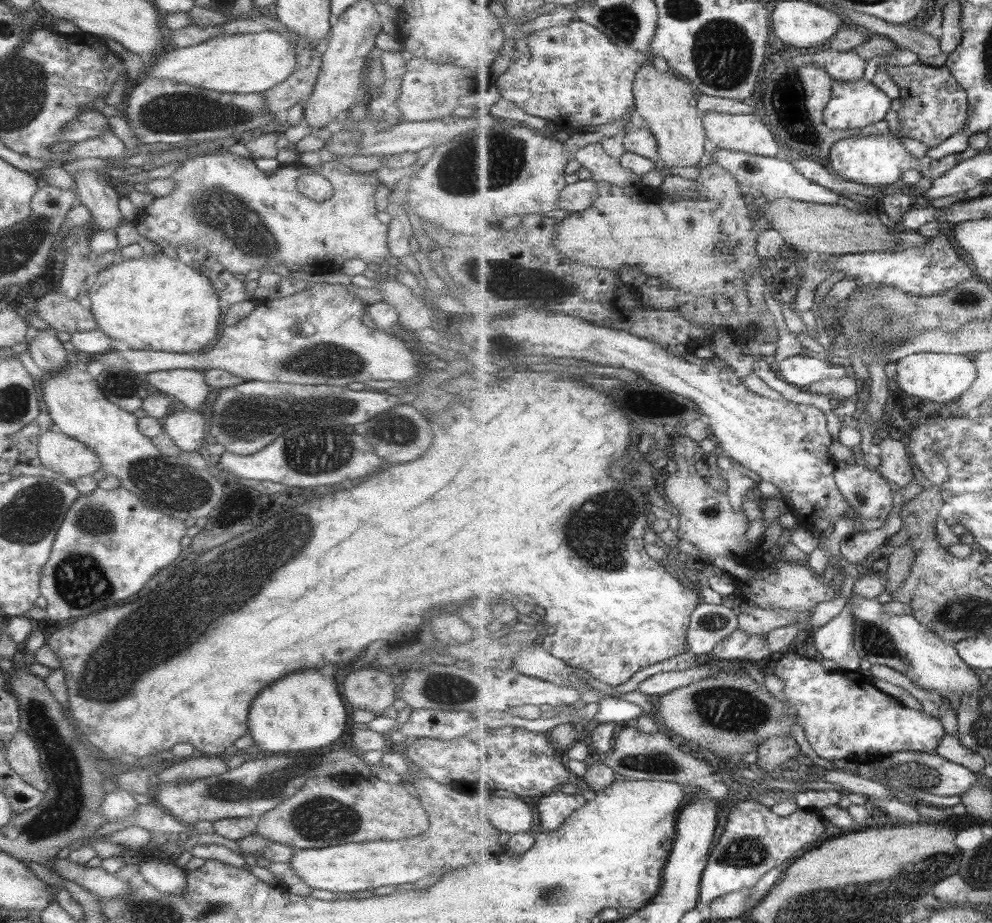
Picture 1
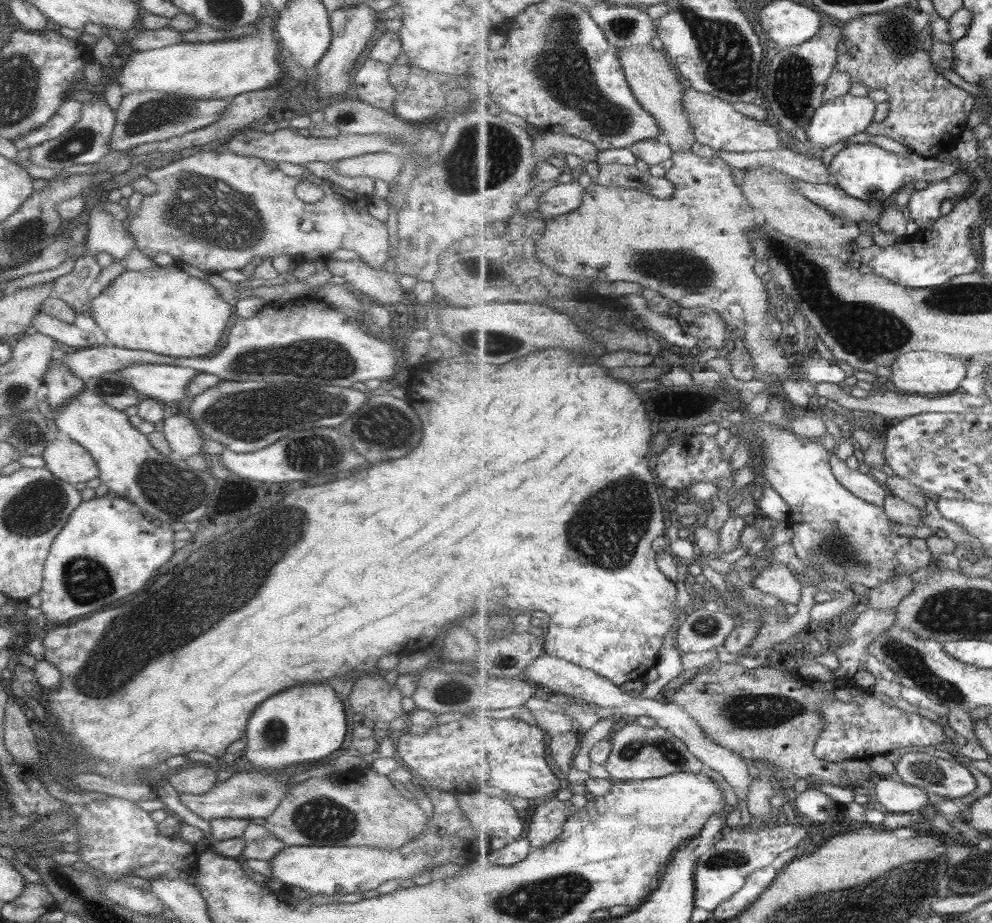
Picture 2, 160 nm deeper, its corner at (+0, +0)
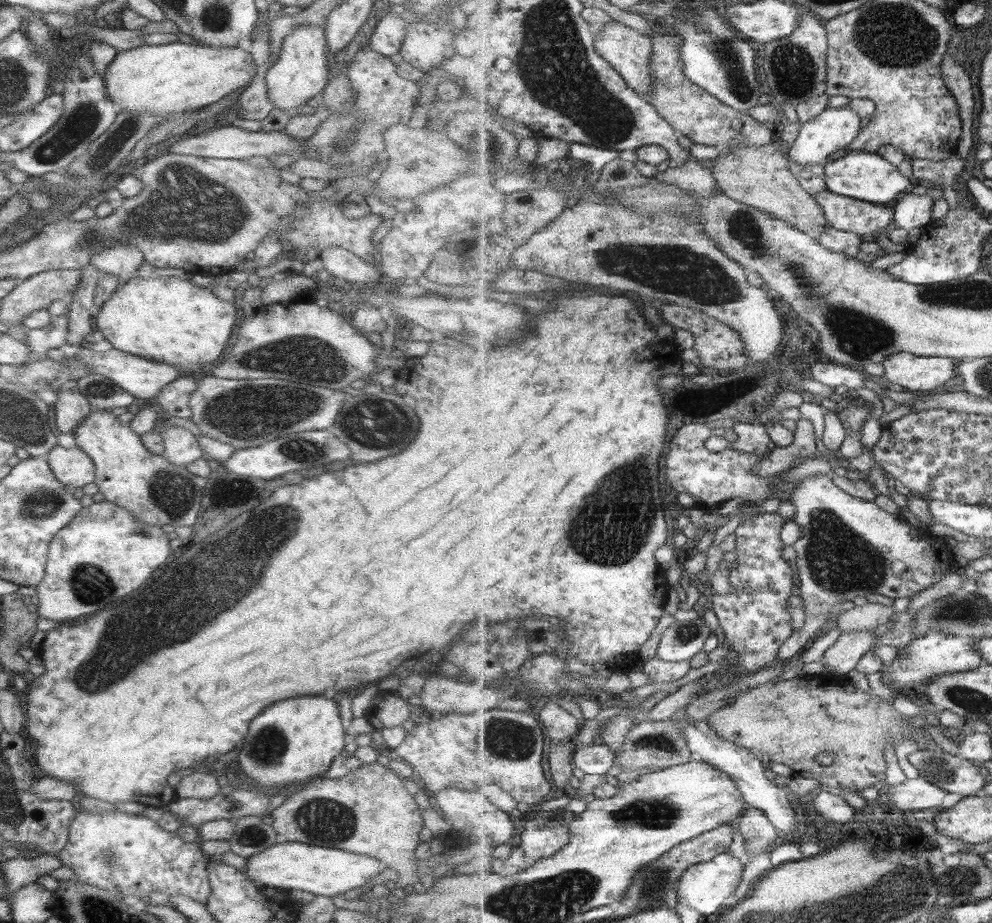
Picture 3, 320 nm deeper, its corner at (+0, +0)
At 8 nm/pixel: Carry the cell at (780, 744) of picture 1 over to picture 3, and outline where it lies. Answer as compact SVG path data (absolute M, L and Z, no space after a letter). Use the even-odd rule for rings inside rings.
M748 808L736 823L746 842L747 856L742 859L744 866L747 866L755 855L769 853L775 848L775 840L779 840L779 830L761 809Z

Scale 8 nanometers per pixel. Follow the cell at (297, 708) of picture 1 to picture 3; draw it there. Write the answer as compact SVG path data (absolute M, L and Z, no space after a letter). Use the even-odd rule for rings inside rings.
M321 696L281 700L251 720L237 762L257 790L277 793L281 787L323 777L331 761L343 750L343 737L344 728L333 700Z

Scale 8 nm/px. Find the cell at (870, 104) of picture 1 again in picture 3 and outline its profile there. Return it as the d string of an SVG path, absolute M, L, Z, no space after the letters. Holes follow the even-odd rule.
M847 106L843 108L828 108L813 120L801 126L797 140L788 150L788 160L798 162L802 166L812 164L826 164L831 154L837 150L843 150L858 138L861 130L861 116L850 110Z

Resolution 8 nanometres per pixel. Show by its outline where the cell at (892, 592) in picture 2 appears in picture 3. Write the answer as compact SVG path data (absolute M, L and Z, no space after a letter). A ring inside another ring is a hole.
M868 602L866 605L855 606L838 615L836 624L840 634L861 632L866 628L874 630L877 626L888 624L894 612L891 605Z

